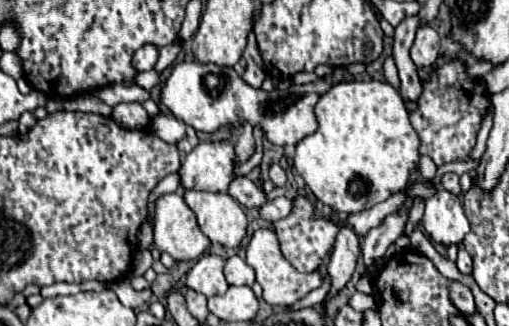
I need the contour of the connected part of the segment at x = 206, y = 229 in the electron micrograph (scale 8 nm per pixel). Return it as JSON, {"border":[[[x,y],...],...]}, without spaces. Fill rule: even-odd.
{"border":[[[185,192],[187,206],[195,212],[201,232],[215,244],[237,248],[245,236],[247,218],[237,200],[225,192]]]}

